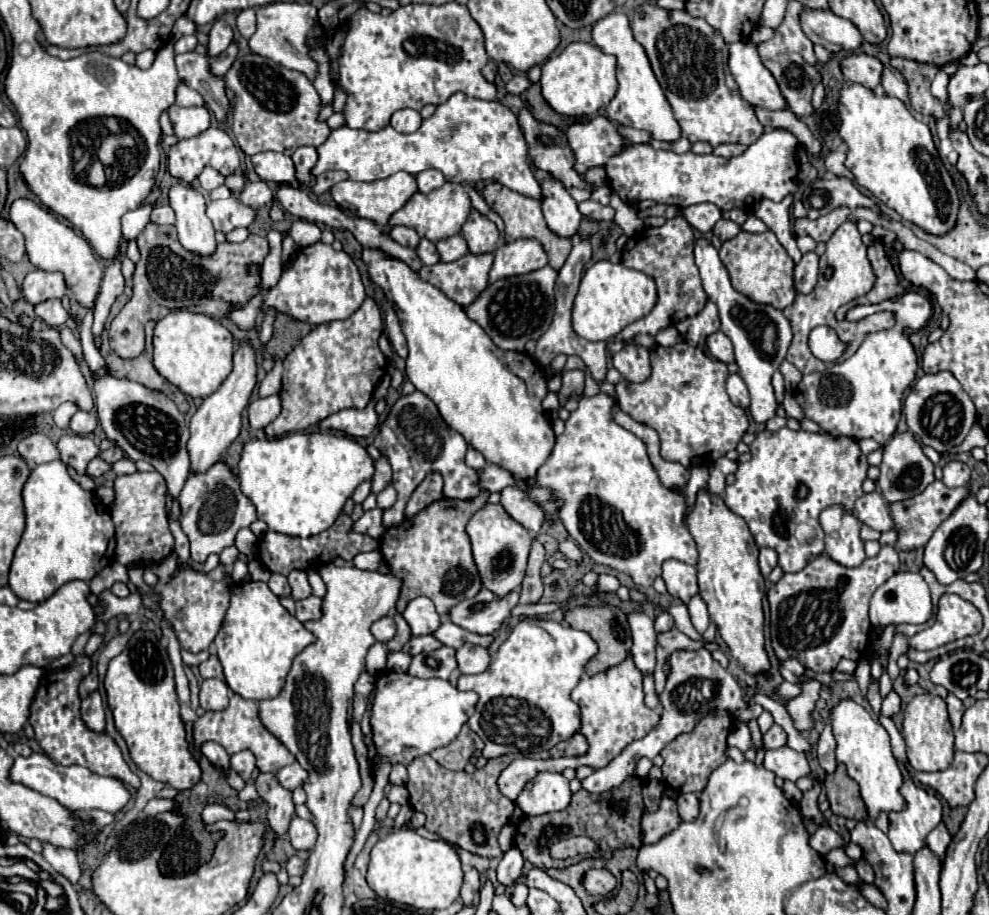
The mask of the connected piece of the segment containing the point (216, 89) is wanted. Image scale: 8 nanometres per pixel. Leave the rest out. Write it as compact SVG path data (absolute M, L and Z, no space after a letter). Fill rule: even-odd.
M197 52L177 54L175 56L179 78L193 90L197 90L205 106L211 110L211 114L217 118L217 122L225 122L227 112L231 108L227 98L227 86L223 82L223 76L211 74L209 58Z

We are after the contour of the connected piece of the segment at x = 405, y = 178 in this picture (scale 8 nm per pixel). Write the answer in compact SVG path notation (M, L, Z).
M397 172L389 178L375 180L375 182L357 182L357 180L343 180L331 188L333 200L339 204L341 210L351 212L353 216L367 218L379 226L385 226L389 222L389 216L393 216L403 204L417 192L417 182L415 176L407 172Z

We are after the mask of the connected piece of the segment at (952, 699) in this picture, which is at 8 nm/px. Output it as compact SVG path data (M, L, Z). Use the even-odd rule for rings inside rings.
M949 694L945 702L947 702L947 710L949 710L949 722L951 722L953 730L959 730L959 726L961 726L961 716L963 716L963 712L965 712L965 706L963 706L963 702L961 702L957 696L953 696L953 694Z

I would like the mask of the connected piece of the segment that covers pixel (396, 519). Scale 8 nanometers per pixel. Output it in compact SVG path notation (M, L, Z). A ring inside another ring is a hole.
M413 392L409 396L401 396L393 406L387 416L387 420L379 426L379 432L373 442L387 458L393 468L393 488L397 490L397 502L383 512L383 526L399 526L405 520L405 504L413 490L419 486L419 482L429 474L429 472L439 472L445 480L443 494L447 498L475 498L479 490L479 474L477 470L471 470L465 464L465 452L467 452L467 442L465 438L451 430L437 406L421 392Z

